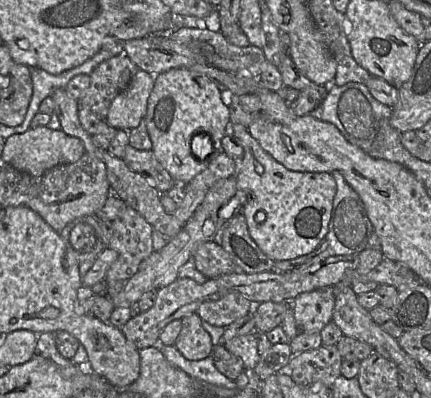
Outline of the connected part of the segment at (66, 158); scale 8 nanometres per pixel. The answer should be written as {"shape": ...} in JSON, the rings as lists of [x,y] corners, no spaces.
{"shape":[[[38,126],[8,137],[1,158],[20,171],[40,176],[57,165],[78,161],[85,152],[84,144],[79,138],[68,135],[62,129]]]}

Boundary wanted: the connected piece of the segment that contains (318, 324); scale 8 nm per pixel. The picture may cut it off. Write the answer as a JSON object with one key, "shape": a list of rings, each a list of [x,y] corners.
{"shape":[[[321,288],[299,294],[292,301],[292,309],[299,332],[321,332],[332,320],[335,297],[331,288]]]}

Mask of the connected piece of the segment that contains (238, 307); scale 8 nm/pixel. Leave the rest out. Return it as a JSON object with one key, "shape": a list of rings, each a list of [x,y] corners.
{"shape":[[[235,291],[218,300],[203,302],[196,313],[203,321],[225,328],[237,319],[251,314],[254,307],[245,295]]]}

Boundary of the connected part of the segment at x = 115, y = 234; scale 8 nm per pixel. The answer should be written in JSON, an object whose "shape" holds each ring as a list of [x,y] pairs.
{"shape":[[[131,206],[112,222],[112,228],[108,247],[118,253],[118,258],[107,272],[107,284],[129,280],[153,252],[153,227]]]}

